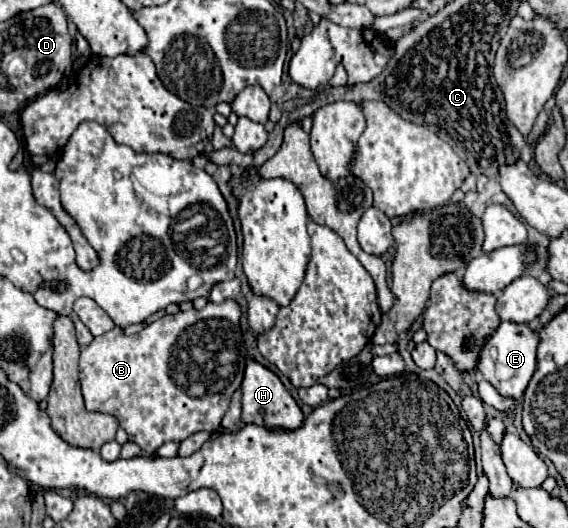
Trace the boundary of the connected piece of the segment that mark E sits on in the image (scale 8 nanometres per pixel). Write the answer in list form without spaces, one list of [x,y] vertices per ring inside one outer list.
[[[504,321],[498,325],[498,329],[486,339],[476,373],[480,373],[486,381],[492,383],[492,387],[506,399],[514,399],[516,403],[522,401],[524,389],[528,387],[528,381],[532,379],[532,373],[536,371],[536,347],[538,337],[536,331],[532,331],[528,325],[518,325]]]

